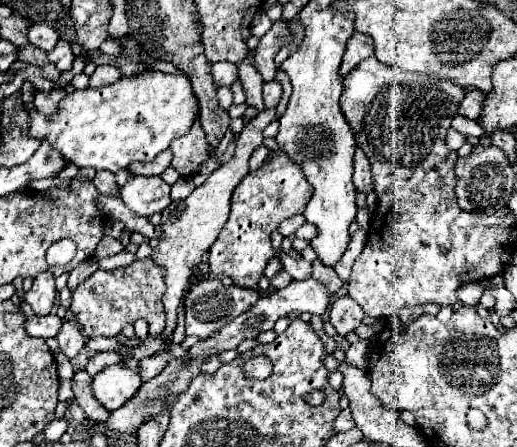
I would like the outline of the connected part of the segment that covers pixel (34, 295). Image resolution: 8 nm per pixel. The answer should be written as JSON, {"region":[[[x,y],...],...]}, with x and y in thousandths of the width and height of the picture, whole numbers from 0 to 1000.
{"region":[[[81,609],[77,617],[70,617],[46,671],[62,685],[70,707],[93,707],[108,680],[108,644],[101,609]]]}

